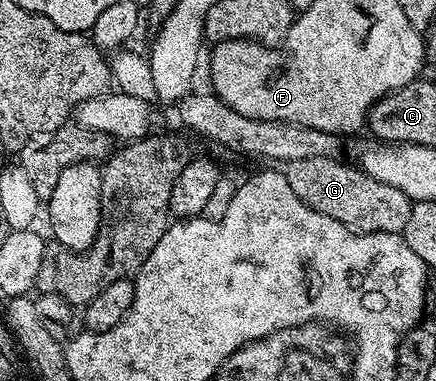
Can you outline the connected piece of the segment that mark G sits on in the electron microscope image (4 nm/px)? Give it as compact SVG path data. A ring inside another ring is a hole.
M303 157L303 161L284 164L283 174L287 177L287 185L295 189L295 197L299 197L299 201L327 217L335 217L335 221L347 225L352 231L360 231L363 235L402 234L411 218L413 200L407 197L407 193L395 189L395 185L375 181L360 166L353 164L352 167L341 161L337 157Z

